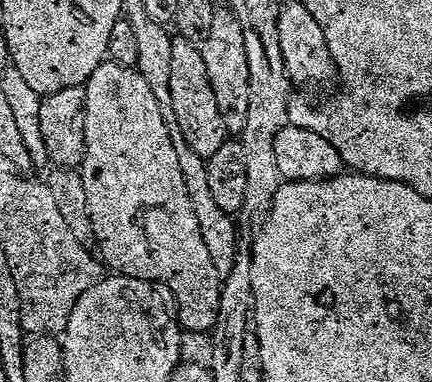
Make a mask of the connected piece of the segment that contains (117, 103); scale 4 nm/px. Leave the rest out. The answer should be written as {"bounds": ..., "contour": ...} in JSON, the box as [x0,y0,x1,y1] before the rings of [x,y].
{"bounds":[80,59,224,334],"contour":[[[107,59],[84,86],[87,98],[98,97],[95,105],[93,102],[92,120],[88,125],[86,159],[80,166],[90,222],[100,241],[102,237],[102,257],[114,268],[111,270],[115,274],[166,285],[178,298],[183,330],[187,334],[209,334],[219,324],[222,315],[224,278],[216,271],[216,263],[202,234],[203,218],[198,217],[190,185],[186,182],[188,172],[181,163],[183,150],[180,148],[175,126],[171,118],[170,121],[166,118],[150,85],[153,84],[137,68],[119,65],[118,62]]]}

